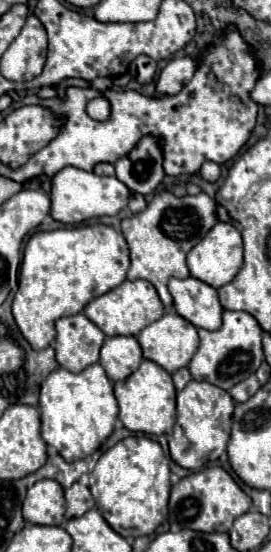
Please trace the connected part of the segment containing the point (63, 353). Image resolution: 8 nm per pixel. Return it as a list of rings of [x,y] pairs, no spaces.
[[[82,312],[60,318],[54,340],[58,364],[70,372],[82,372],[86,366],[98,362],[104,338],[102,330]]]

